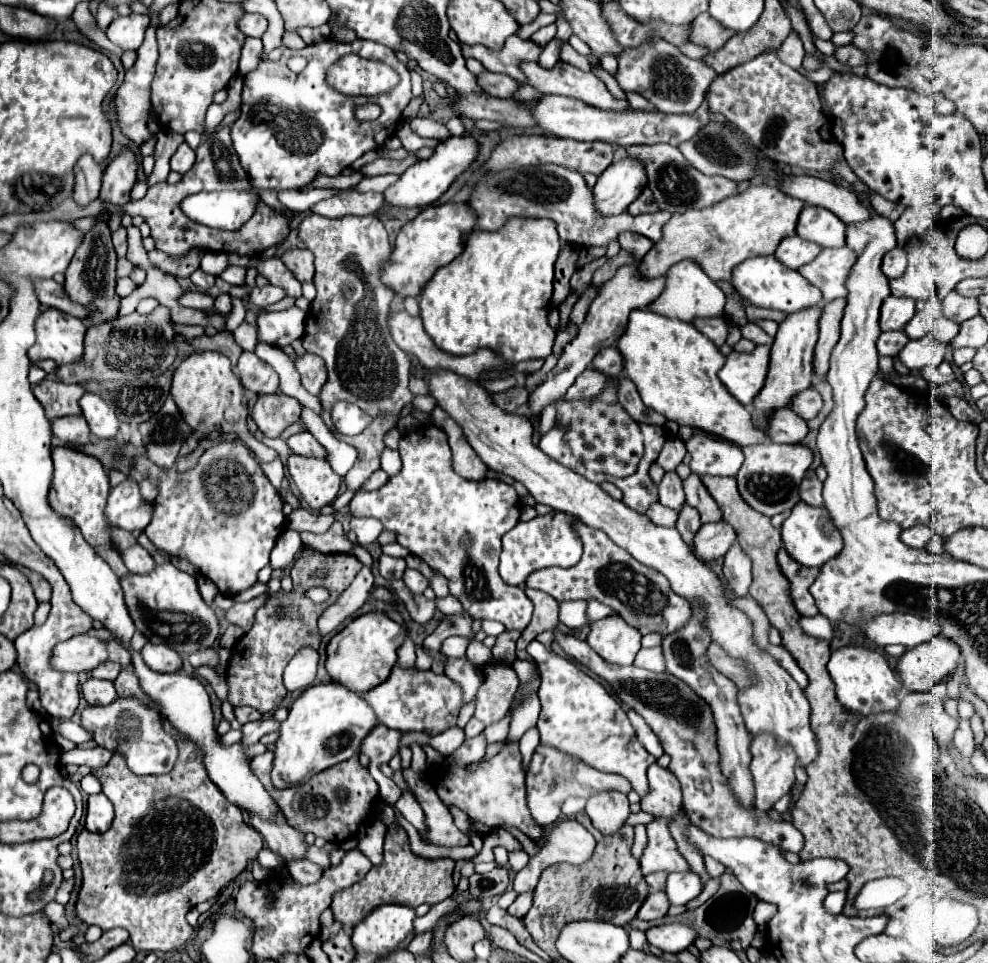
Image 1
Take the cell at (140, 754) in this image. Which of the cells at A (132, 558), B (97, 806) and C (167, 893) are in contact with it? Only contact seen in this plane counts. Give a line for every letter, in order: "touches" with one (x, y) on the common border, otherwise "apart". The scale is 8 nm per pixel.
A: apart
B: apart
C: touches (153, 774)

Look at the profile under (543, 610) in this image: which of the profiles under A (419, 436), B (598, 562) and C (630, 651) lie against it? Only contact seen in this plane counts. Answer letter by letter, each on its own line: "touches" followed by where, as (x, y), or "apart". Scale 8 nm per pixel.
A: touches (532, 609)
B: touches (544, 592)
C: apart

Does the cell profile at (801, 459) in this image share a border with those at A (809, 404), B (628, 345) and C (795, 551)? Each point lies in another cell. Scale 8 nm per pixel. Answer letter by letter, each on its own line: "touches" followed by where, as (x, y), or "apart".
A: apart
B: touches (754, 444)
C: touches (793, 506)

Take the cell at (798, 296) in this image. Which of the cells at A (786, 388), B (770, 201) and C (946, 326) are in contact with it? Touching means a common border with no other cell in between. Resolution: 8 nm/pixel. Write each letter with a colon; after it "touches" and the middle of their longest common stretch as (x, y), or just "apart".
A: touches (805, 308)
B: touches (746, 260)
C: apart

